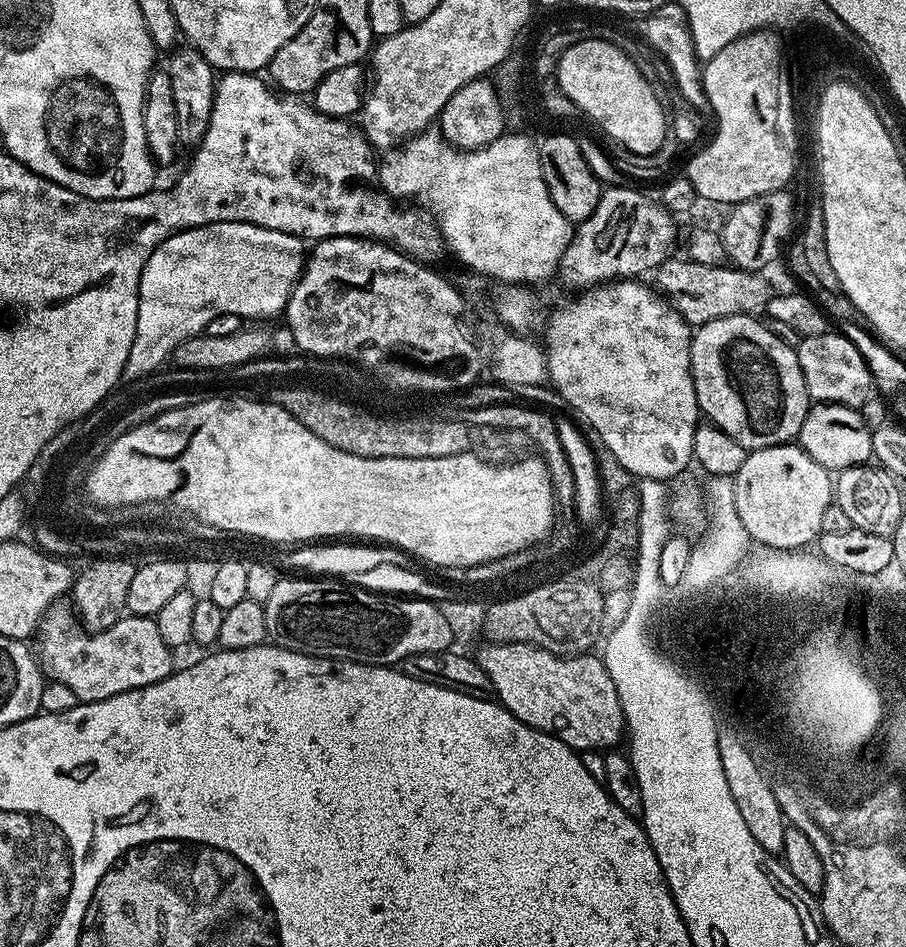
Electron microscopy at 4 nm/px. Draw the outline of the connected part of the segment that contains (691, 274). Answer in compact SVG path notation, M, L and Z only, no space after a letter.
M669 258L655 269L655 287L666 297L676 313L689 326L699 326L727 316L751 316L767 309L768 299L774 295L770 281L760 272L747 272L735 266L702 266L687 258Z

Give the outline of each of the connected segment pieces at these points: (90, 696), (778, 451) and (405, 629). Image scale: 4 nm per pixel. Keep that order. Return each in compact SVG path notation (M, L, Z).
M57 602L41 620L34 637L34 648L45 677L49 681L62 682L62 686L70 686L70 690L74 690L77 701L80 702L114 698L114 694L122 694L126 690L145 688L154 682L162 682L162 678L174 671L173 649L168 648L166 642L162 642L162 634L158 634L158 626L151 616L125 614L118 622L114 622L114 626L91 633L81 627L75 611L69 605L67 608L64 602Z
M796 442L749 451L732 485L734 506L738 506L742 526L746 526L749 537L757 545L770 548L807 549L807 544L811 540L813 543L822 532L826 506L834 502L833 473L814 462Z
M292 578L296 580L277 579L270 598L264 605L266 614L266 630L268 640L271 643L280 645L281 648L289 648L295 652L301 652L307 656L324 656L327 660L353 660L355 664L383 664L385 666L399 665L407 656L422 654L423 652L442 652L453 647L452 644L452 624L444 617L444 612L439 603L431 600L419 598L397 598L391 594L381 594L379 592L368 592L364 588L357 588L356 585L341 582L336 578Z

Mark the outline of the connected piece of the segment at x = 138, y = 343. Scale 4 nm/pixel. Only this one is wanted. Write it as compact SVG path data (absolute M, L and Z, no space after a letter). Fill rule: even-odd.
M214 222L197 228L183 228L166 237L154 254L146 258L146 266L142 266L138 286L138 330L134 330L134 346L130 346L123 379L142 379L171 357L178 342L201 335L208 324L222 314L234 314L248 322L268 322L264 320L279 317L294 286L300 281L305 259L306 244L300 237L246 222Z

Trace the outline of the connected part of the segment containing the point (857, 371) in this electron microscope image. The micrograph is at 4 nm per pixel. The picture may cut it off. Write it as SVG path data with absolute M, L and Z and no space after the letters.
M829 330L817 336L805 336L796 347L798 366L802 366L802 378L806 382L809 401L822 404L841 404L847 408L860 410L868 396L873 395L874 383L871 370L855 348L854 343L845 338L839 331Z

